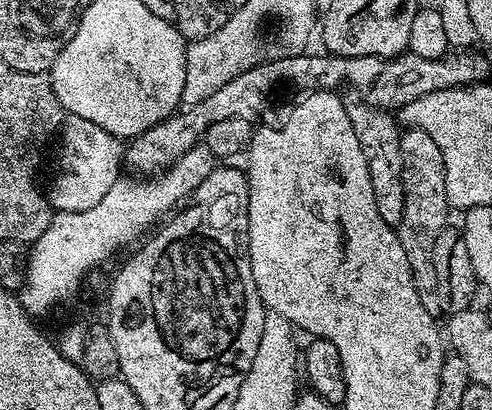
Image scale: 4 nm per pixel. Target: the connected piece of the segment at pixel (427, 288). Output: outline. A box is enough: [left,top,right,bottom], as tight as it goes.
[395,128,451,315]

